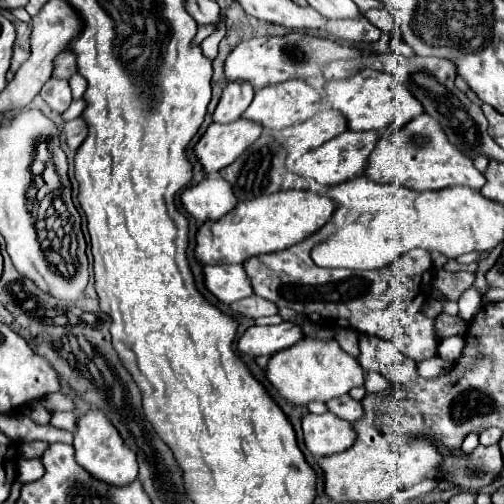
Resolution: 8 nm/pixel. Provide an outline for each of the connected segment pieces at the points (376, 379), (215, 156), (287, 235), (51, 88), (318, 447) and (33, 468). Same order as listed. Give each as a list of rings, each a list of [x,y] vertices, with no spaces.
[[[369,371],[367,373],[367,379],[365,379],[367,393],[383,393],[383,391],[389,389],[389,385],[391,383],[387,379],[383,379],[379,373],[375,373],[375,371]]]
[[[249,119],[235,123],[211,123],[195,145],[195,153],[205,173],[217,173],[231,165],[259,135],[263,127]]]
[[[279,191],[273,195],[239,201],[233,211],[217,221],[205,221],[197,231],[195,255],[203,265],[245,263],[249,257],[283,251],[319,231],[333,215],[335,203],[313,191]]]
[[[51,77],[43,89],[41,89],[41,97],[47,101],[47,105],[57,111],[57,113],[63,113],[69,105],[71,105],[71,89],[69,89],[69,83],[67,79],[57,79],[57,77]]]
[[[329,411],[323,415],[307,413],[301,421],[301,427],[305,433],[305,447],[311,451],[313,457],[347,451],[355,441],[351,423]]]
[[[21,459],[19,461],[19,473],[17,473],[17,479],[21,483],[29,483],[29,481],[37,481],[41,479],[45,473],[43,469],[43,463],[41,461],[35,461],[35,459]]]

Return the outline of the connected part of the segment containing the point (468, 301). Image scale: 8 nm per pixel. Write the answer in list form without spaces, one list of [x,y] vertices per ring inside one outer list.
[[[471,287],[471,289],[467,289],[467,291],[461,295],[461,299],[459,299],[459,317],[463,317],[463,319],[469,323],[481,307],[483,307],[481,295]]]

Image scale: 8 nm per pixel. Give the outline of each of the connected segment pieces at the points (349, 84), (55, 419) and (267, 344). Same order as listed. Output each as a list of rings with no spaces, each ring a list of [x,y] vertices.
[[[363,69],[355,77],[343,81],[327,81],[325,93],[331,107],[345,115],[347,125],[353,131],[371,131],[371,129],[383,131],[389,123],[397,121],[401,101],[403,101],[403,123],[419,117],[425,111],[423,105],[419,105],[419,101],[401,83],[395,81],[395,77],[375,69]]]
[[[53,413],[51,425],[57,429],[67,429],[73,433],[77,429],[77,417],[75,417],[75,413]]]
[[[283,321],[279,325],[269,325],[269,327],[253,325],[243,333],[237,347],[241,353],[253,355],[253,357],[273,355],[281,349],[295,345],[301,337],[303,337],[301,327],[289,321]]]

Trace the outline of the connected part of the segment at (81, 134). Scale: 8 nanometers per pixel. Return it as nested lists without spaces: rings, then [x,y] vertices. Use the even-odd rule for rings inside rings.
[[[73,119],[65,123],[65,137],[67,137],[67,145],[69,149],[77,149],[85,137],[87,137],[87,123],[83,123],[83,119]]]

